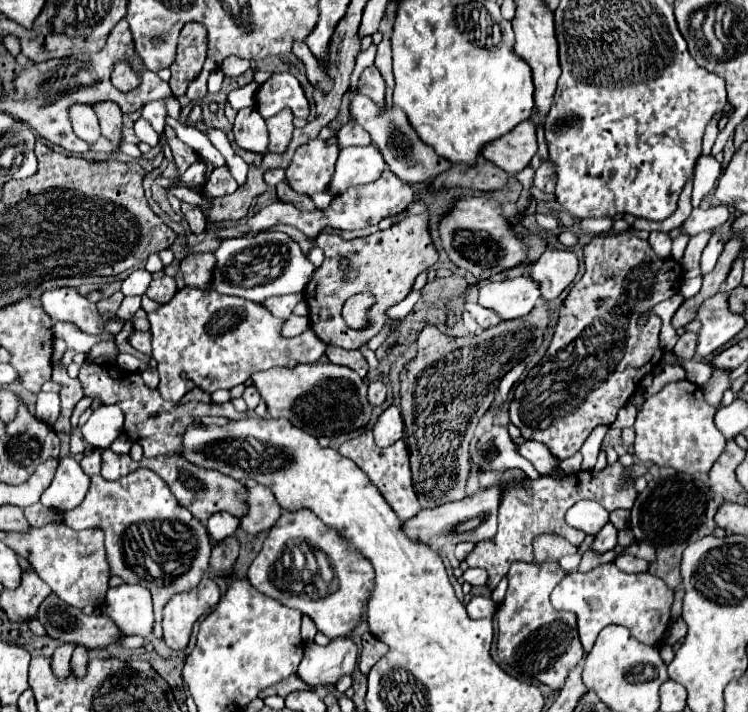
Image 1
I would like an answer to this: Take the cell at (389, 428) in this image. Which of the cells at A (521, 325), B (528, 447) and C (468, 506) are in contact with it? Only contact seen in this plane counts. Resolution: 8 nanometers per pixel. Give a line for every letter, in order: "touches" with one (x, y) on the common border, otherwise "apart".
A: touches (402, 419)
B: apart
C: apart

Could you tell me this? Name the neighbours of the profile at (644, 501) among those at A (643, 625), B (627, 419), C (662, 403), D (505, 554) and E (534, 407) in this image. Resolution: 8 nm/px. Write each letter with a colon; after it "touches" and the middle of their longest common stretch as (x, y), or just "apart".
A: touches (662, 580)
B: apart
C: touches (685, 473)
D: touches (634, 501)
E: apart

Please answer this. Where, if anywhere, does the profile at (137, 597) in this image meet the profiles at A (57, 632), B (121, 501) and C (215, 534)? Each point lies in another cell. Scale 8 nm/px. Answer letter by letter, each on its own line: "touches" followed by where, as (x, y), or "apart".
A: touches (114, 622)
B: touches (139, 584)
C: apart

